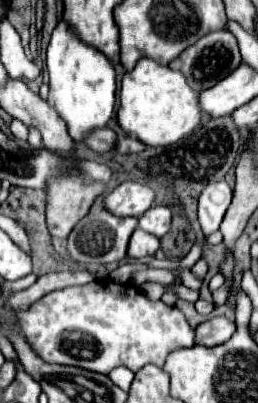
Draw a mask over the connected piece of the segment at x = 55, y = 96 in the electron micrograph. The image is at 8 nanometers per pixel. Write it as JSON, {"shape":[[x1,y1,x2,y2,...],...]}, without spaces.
{"shape":[[59,20,47,48,49,70,49,98,59,116,67,122,67,130,73,140,83,142,85,134,93,128,107,126,115,106,115,70,109,58,97,48,83,44,83,40,71,30,65,20]]}

